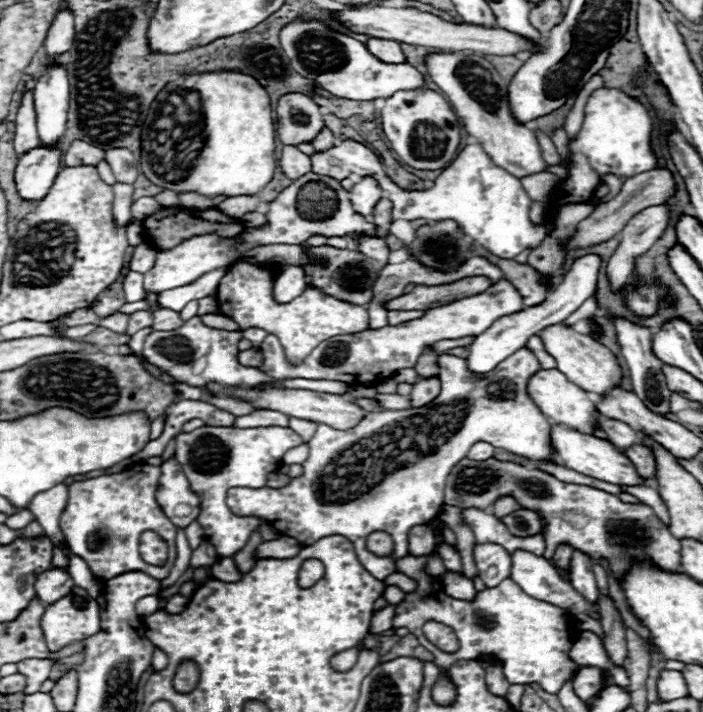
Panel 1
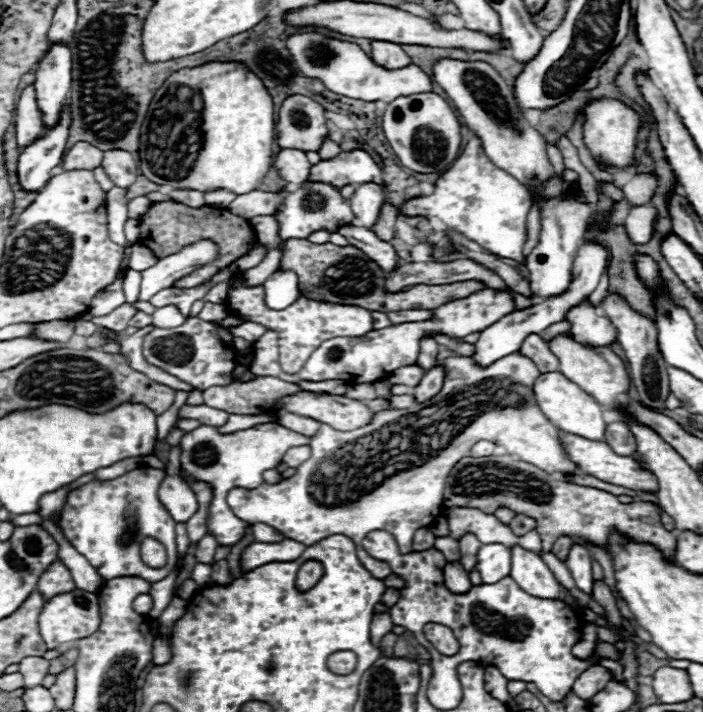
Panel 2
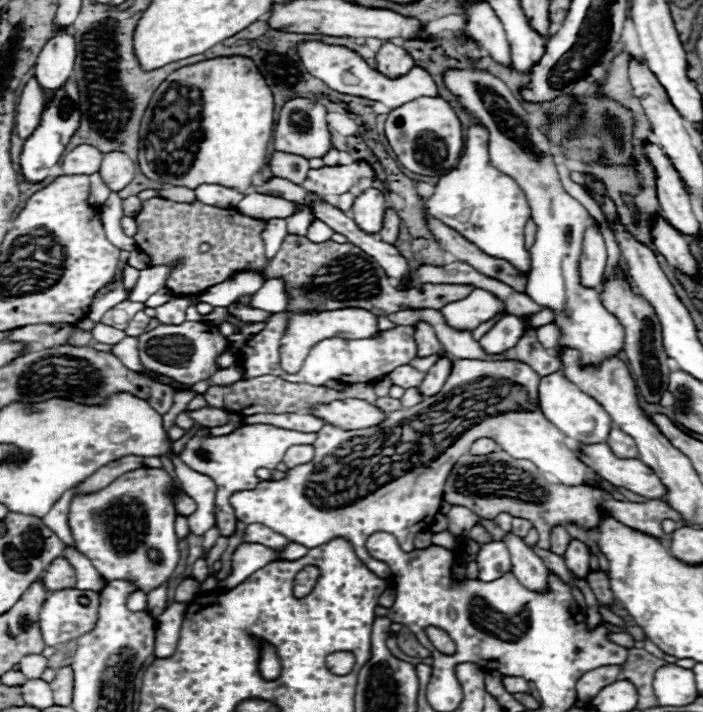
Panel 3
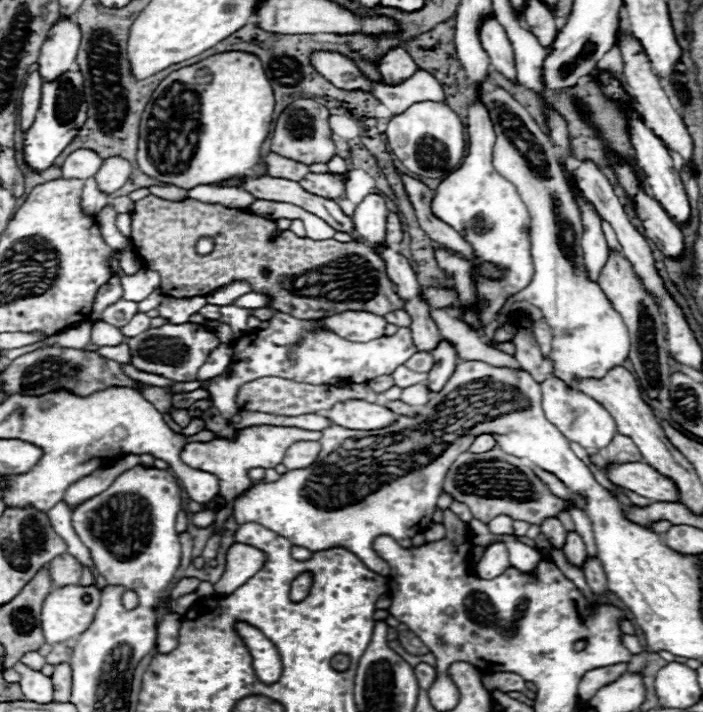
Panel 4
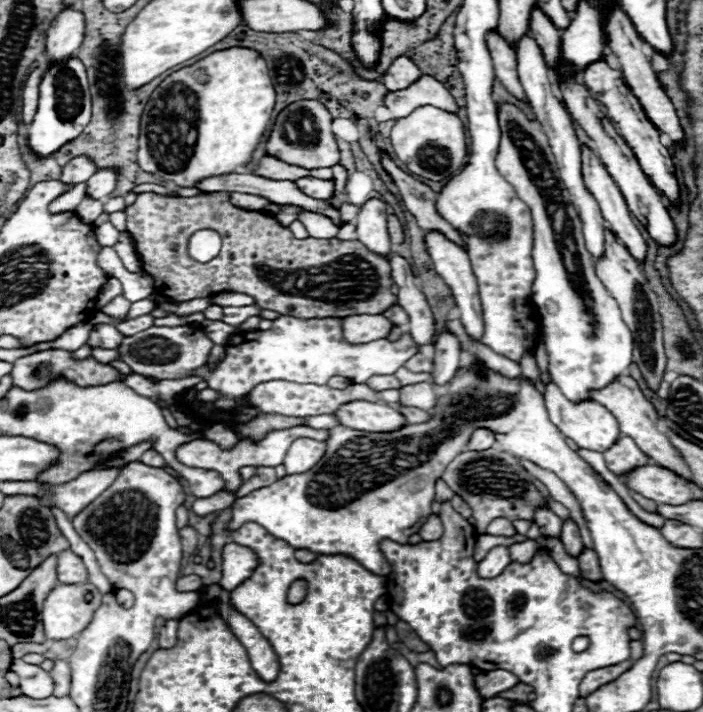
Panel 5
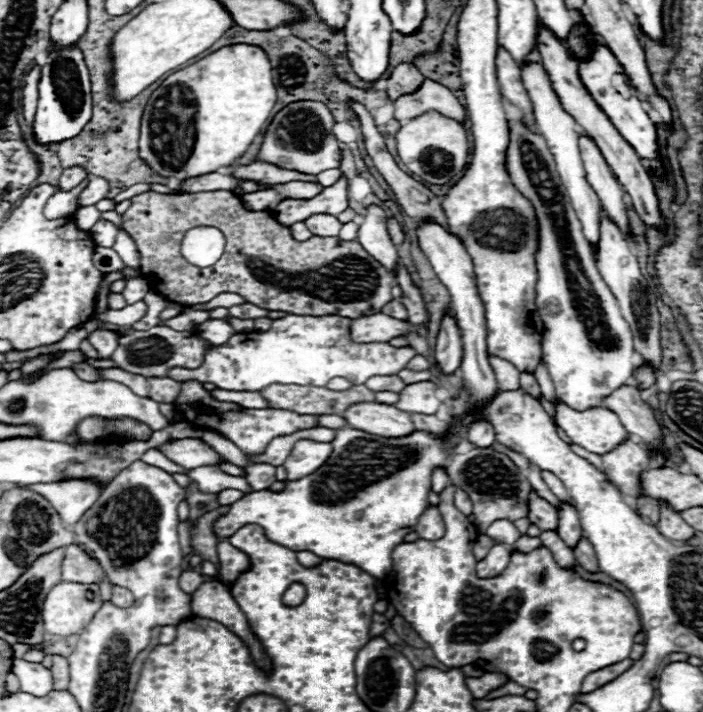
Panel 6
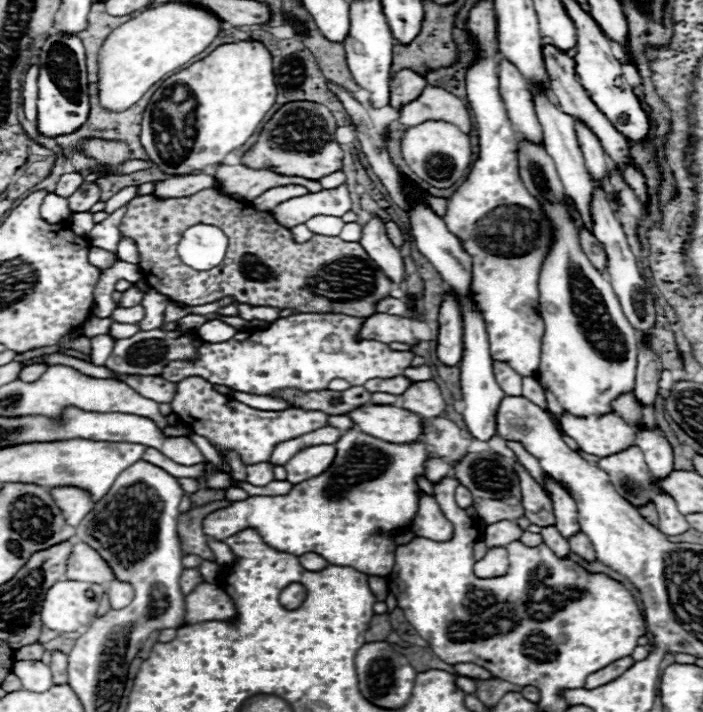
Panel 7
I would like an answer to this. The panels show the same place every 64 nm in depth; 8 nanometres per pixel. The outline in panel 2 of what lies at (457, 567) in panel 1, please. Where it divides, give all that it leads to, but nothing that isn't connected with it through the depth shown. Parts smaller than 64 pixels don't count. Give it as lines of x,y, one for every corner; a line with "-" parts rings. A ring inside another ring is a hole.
438,536
438,538
434,540
434,548
438,548
440,552
444,552
444,556
446,556
448,562
460,560
458,540
454,540
454,538
450,538
450,536

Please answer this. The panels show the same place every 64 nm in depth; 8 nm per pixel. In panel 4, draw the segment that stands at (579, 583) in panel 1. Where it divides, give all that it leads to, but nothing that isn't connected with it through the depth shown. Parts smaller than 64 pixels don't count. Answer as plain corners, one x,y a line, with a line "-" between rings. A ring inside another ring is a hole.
568,532
562,550
564,550
566,558
568,558
572,564
576,564
576,566
582,568
582,562
584,562
584,558
586,558
586,548
584,548
584,542
582,542
582,538
578,536
578,532

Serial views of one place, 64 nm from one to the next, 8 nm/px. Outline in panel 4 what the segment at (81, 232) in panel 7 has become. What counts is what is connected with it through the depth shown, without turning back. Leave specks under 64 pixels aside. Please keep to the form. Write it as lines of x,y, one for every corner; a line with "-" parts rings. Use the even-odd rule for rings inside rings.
88,178
84,182
84,190
82,190
82,210
88,214
88,216
96,216
106,204
110,202
110,196
102,194
98,188
96,188
96,182
92,178

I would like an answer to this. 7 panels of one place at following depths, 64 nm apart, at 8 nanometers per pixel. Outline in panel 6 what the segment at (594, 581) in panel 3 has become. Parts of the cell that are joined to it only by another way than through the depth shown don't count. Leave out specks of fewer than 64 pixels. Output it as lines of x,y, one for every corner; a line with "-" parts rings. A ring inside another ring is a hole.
582,538
576,544
576,548
572,548
572,552
574,552
574,558
578,560
578,564
582,564
588,572
598,572
598,560
596,560
594,548
586,538

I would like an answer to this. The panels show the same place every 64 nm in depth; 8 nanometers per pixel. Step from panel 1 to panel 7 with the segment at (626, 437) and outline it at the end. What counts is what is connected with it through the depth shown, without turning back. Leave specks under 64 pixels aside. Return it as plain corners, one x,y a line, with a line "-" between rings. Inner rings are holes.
632,446
616,456
602,458
598,466
610,476
618,494
632,506
644,506
650,502
652,476
638,446

